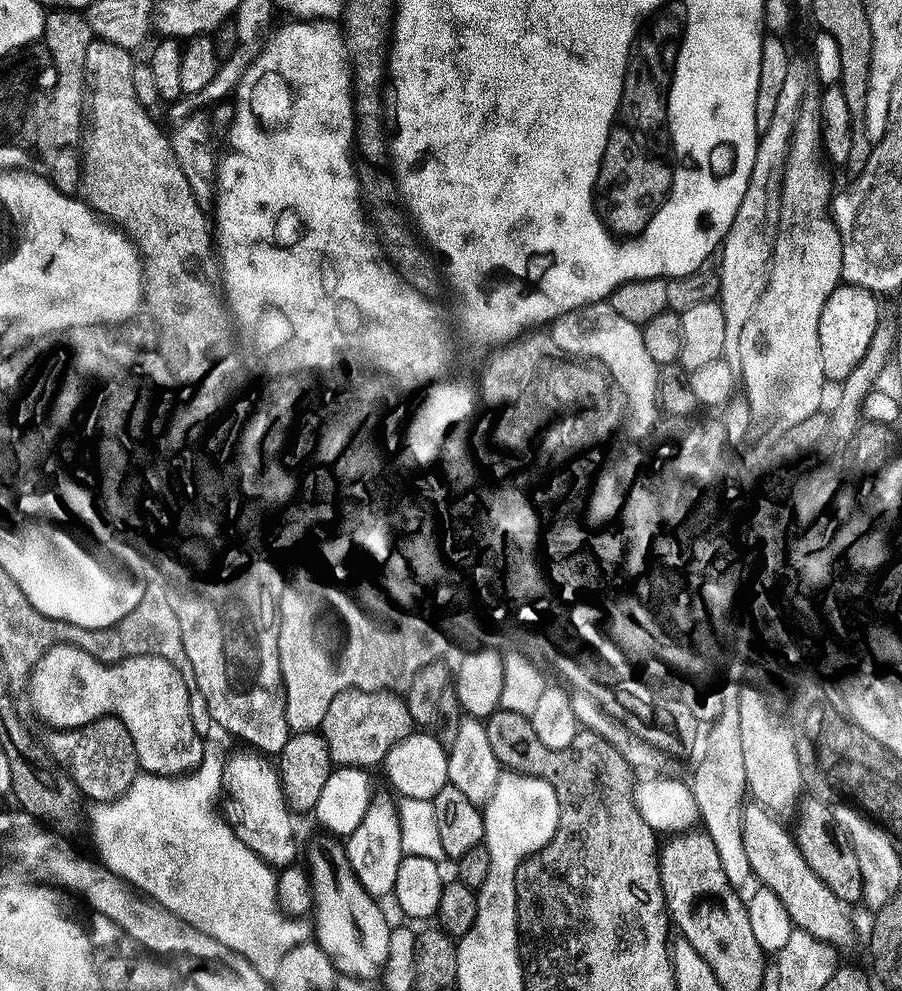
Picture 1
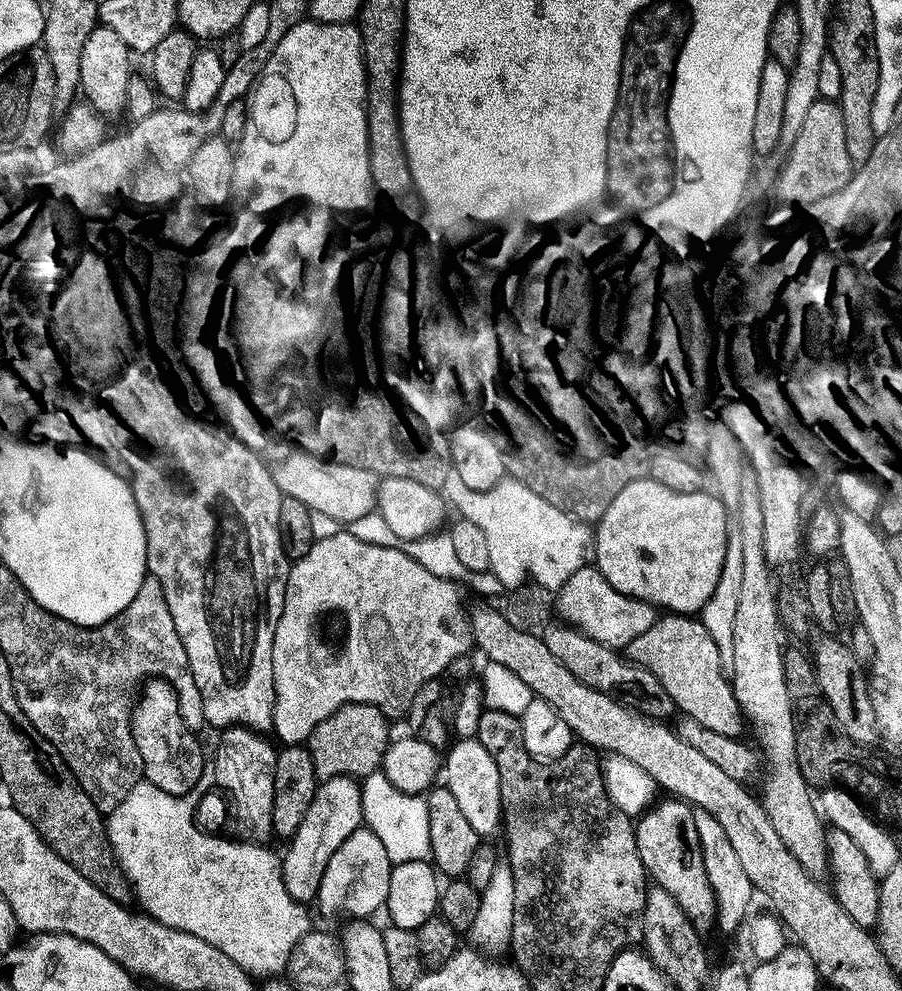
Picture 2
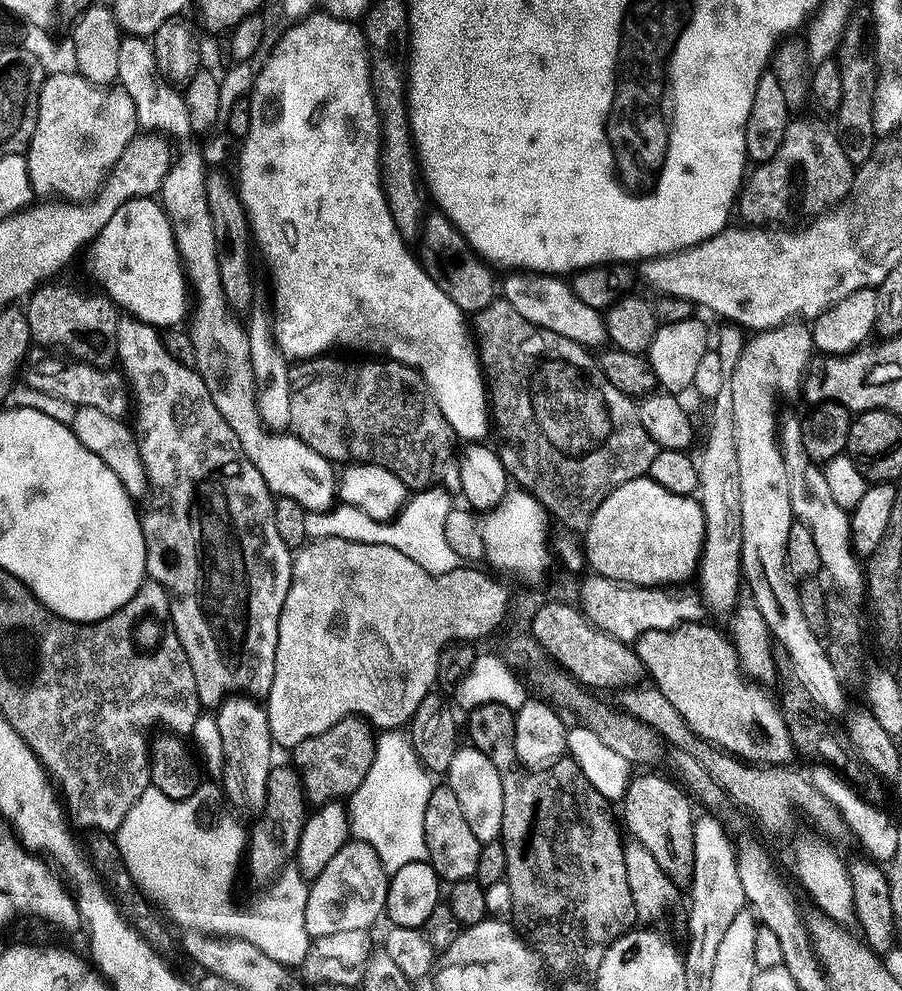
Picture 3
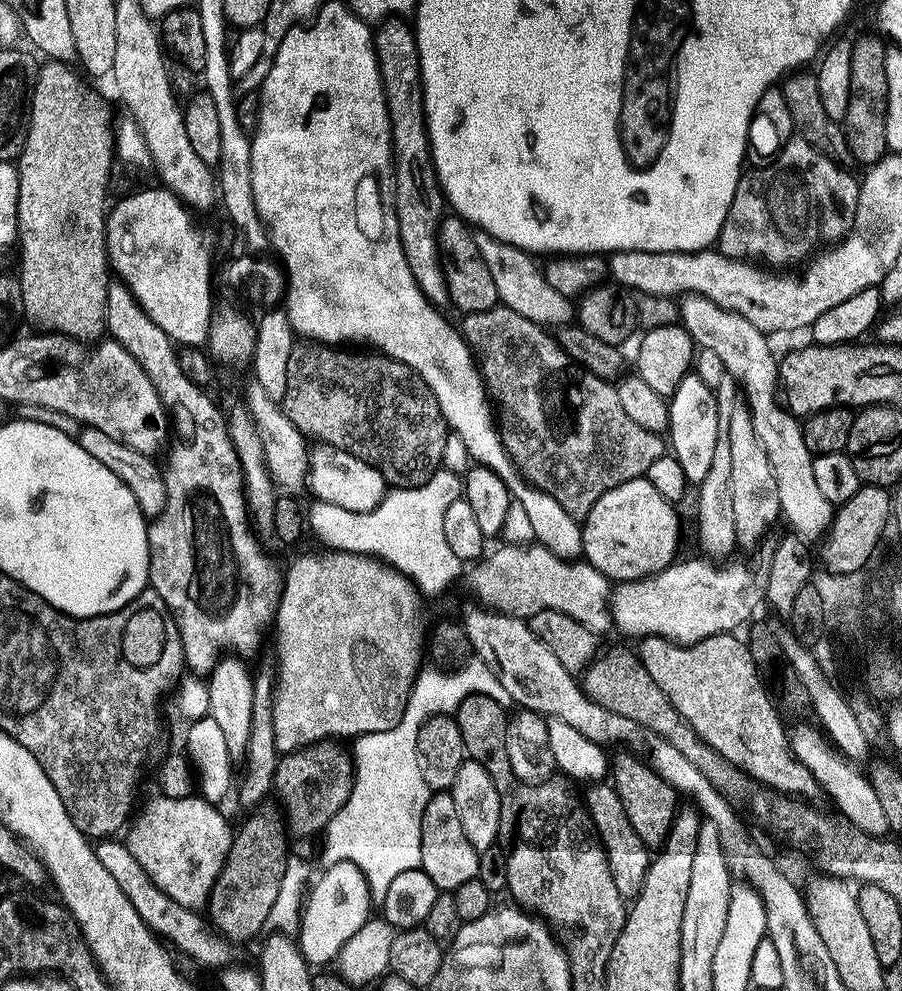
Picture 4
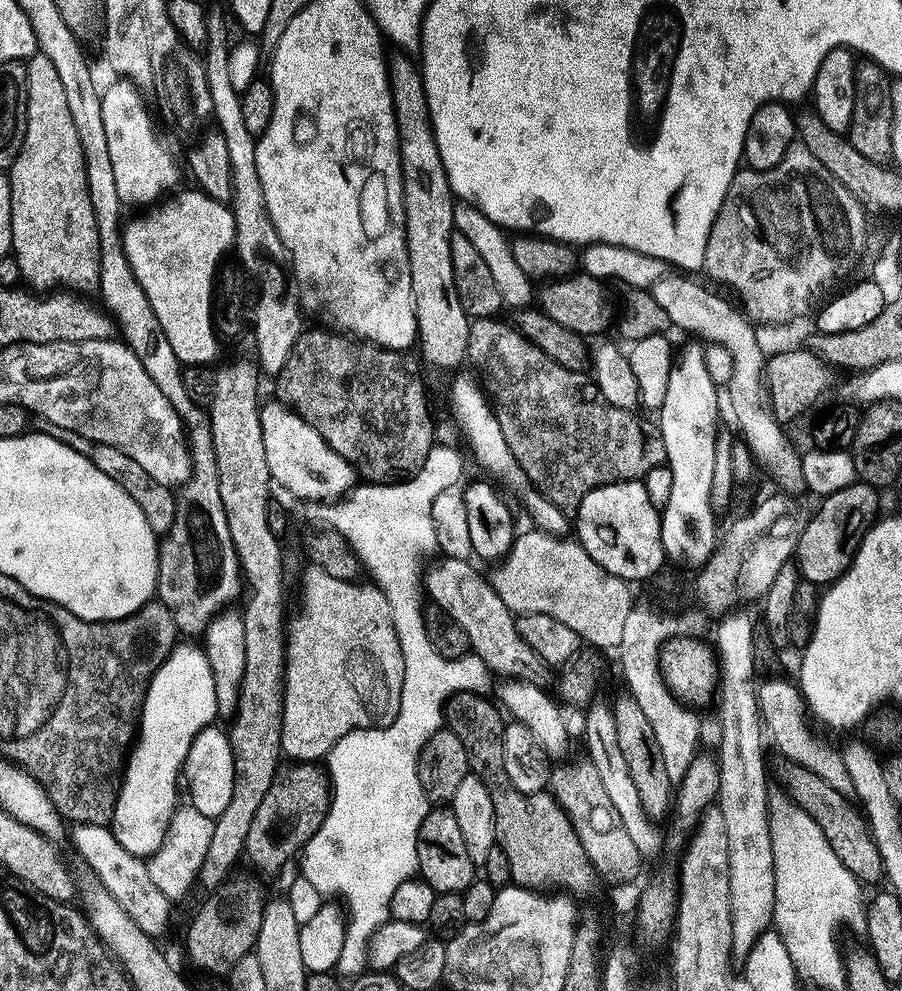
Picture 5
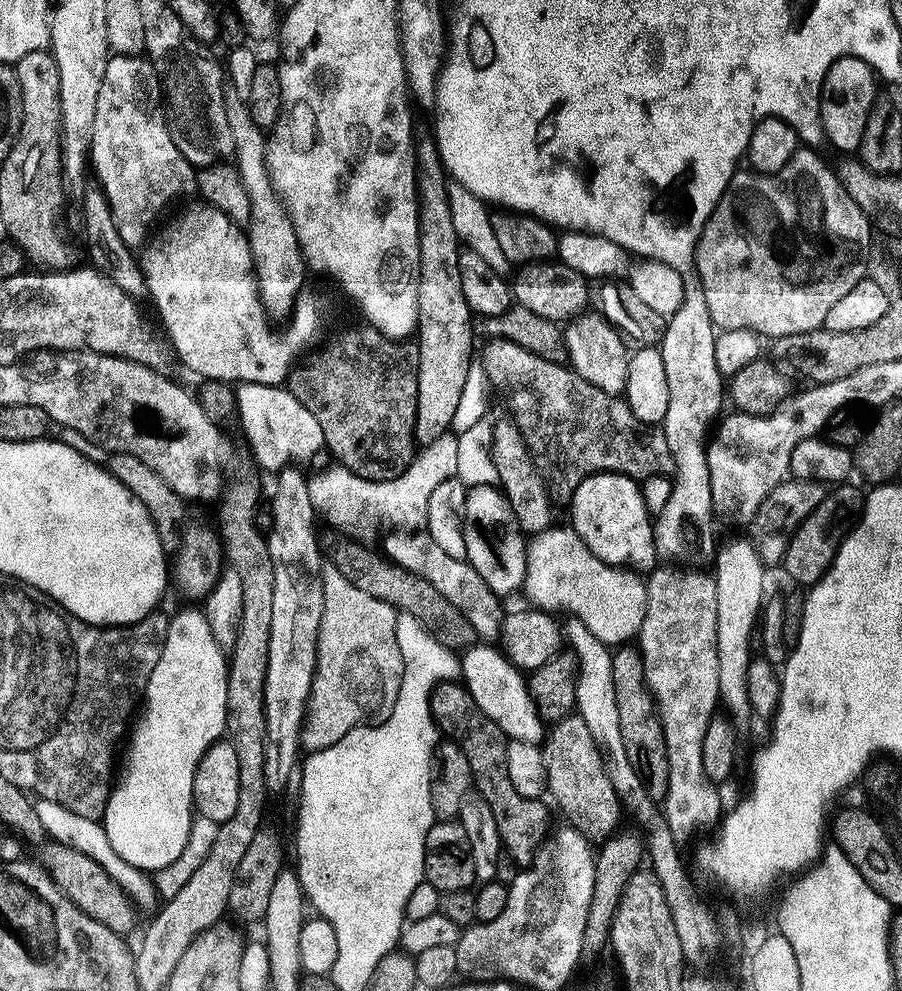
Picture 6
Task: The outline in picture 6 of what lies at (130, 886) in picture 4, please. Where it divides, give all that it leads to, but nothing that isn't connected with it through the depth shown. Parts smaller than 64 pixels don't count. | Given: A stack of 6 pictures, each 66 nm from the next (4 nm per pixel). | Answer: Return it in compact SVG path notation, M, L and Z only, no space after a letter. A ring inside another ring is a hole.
M39 799L34 807L42 826L46 830L46 835L51 841L60 845L70 846L72 849L76 849L79 853L86 854L87 857L93 858L94 861L98 862L99 866L106 870L106 874L110 876L112 881L126 893L137 911L141 913L150 912L149 914L157 911L160 897L153 877L149 873L142 872L131 866L130 863L121 859L115 853L114 848L110 846L109 836L99 821L71 814L70 810L66 810L65 807L49 800Z

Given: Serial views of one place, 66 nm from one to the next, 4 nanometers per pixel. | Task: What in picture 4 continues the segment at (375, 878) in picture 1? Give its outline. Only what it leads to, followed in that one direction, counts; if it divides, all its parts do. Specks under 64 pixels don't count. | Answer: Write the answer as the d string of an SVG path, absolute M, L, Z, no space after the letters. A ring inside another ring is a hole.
M338 863L324 871L326 872L318 884L316 882L313 885L314 892L311 891L307 897L298 929L298 943L304 959L316 968L339 959L346 942L368 924L374 907L368 879L358 866L353 863Z

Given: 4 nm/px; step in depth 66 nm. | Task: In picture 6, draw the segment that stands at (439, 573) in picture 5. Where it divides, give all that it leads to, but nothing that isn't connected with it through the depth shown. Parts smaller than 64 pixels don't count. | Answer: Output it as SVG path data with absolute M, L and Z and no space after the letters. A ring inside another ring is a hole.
M394 530L390 533L392 534L385 540L382 548L390 560L410 574L424 579L430 586L434 586L446 602L464 615L481 641L492 642L501 635L501 601L487 588L486 582L479 576L478 571L472 568L468 560L458 561L447 555L427 531Z

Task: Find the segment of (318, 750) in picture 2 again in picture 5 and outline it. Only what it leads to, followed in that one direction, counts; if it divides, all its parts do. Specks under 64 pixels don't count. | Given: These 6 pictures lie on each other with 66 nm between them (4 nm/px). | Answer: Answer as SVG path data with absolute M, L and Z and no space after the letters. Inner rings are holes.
M296 762L287 766L279 771L260 805L246 844L245 859L266 876L281 875L303 853L332 808L331 779L321 765Z

